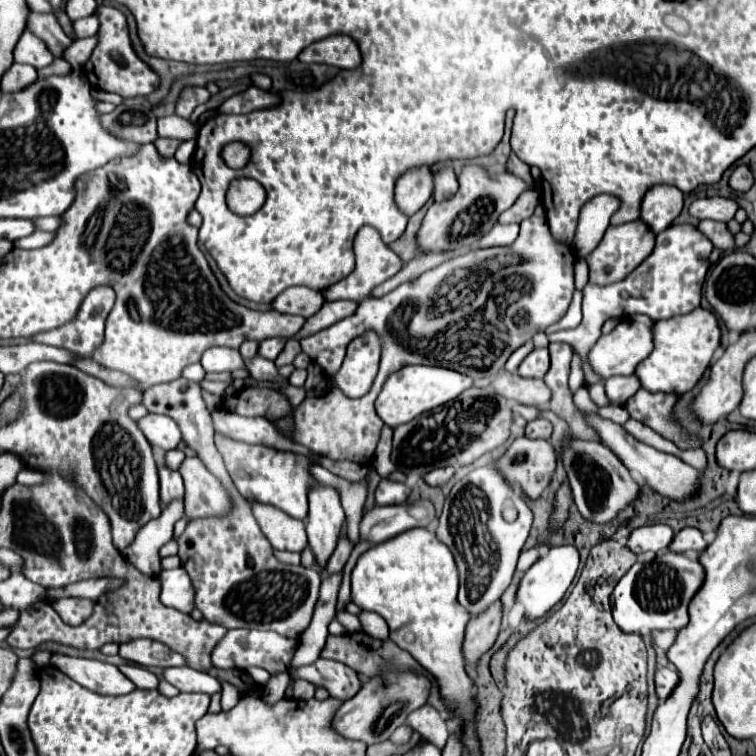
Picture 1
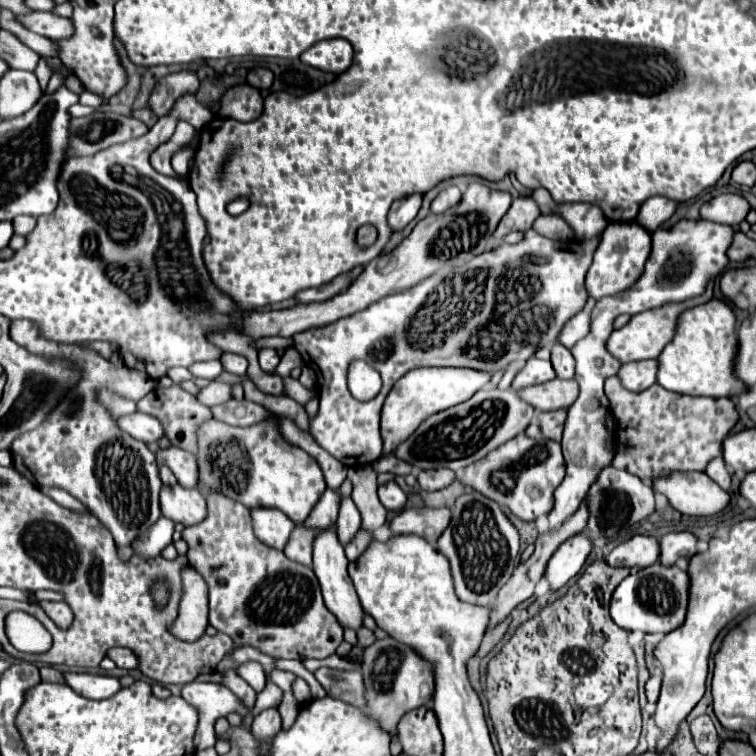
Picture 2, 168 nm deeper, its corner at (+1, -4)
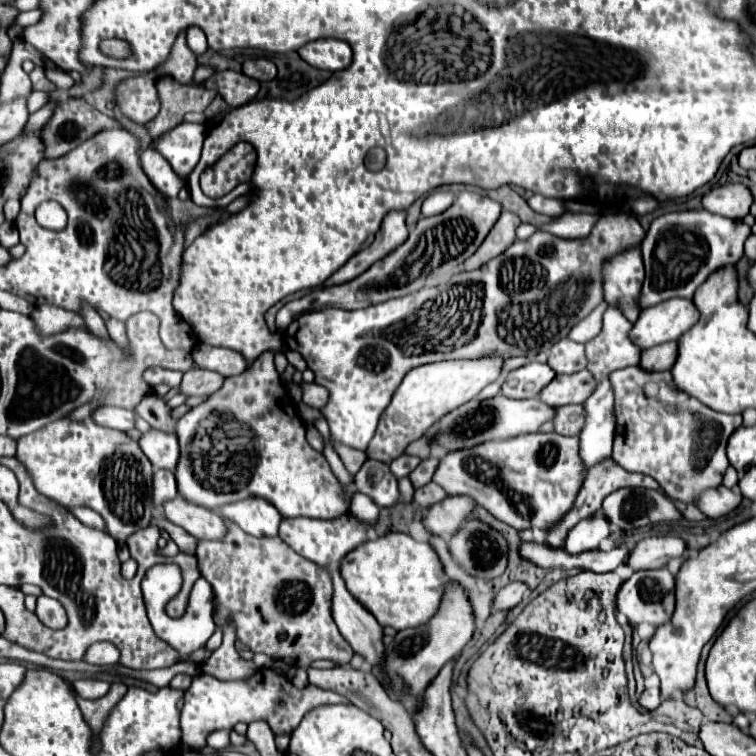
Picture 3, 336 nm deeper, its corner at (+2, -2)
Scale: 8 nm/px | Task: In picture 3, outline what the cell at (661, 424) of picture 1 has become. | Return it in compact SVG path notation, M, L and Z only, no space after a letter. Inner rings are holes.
M629 366L611 374L615 390L615 416L617 416L617 438L613 444L613 460L627 472L639 472L655 478L671 500L697 504L699 496L709 488L719 488L723 474L729 468L725 446L729 436L741 426L741 416L729 416L711 410L697 398L679 390L673 382L671 370L649 372L641 366Z

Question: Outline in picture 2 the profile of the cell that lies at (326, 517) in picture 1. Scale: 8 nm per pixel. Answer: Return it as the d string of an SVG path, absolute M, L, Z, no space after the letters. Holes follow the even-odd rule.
M324 528L316 538L314 538L314 544L312 544L312 568L314 568L314 574L320 582L320 588L322 588L322 596L324 596L324 602L328 606L328 610L338 618L338 622L342 626L348 626L348 628L360 628L362 626L362 616L364 616L364 610L360 608L360 600L354 592L354 586L352 586L352 580L348 578L348 572L346 572L346 566L348 566L348 560L344 556L344 548L342 544L338 542L338 536L336 536L336 530L334 528Z

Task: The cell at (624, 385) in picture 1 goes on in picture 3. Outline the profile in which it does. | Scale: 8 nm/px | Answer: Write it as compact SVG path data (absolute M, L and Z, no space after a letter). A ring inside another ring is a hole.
M665 342L661 346L653 346L645 350L641 356L641 366L645 370L661 372L661 370L669 370L675 358L677 358L677 342Z

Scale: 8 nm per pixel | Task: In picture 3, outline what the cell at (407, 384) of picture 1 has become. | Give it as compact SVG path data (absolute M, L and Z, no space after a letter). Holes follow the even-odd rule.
M475 358L475 360L447 360L423 364L407 372L401 386L397 388L391 404L381 414L375 436L367 446L367 456L391 464L405 448L421 438L441 416L473 400L487 384L495 382L501 376L503 358Z

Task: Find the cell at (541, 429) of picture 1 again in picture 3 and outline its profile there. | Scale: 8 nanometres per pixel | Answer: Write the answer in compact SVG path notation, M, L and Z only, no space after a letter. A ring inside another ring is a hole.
M569 404L557 408L557 418L553 420L555 432L563 436L577 436L585 426L585 408L583 404Z

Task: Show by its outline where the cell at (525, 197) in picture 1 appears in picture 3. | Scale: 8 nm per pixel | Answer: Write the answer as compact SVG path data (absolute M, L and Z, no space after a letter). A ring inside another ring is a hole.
M507 210L501 212L497 224L491 228L489 236L479 246L479 250L465 262L463 270L477 270L479 266L489 262L491 258L503 254L515 242L515 230L519 224L521 224L521 220L517 214L507 212Z

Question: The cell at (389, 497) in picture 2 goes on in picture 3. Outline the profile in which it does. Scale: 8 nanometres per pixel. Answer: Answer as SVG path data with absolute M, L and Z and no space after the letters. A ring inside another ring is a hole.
M371 462L361 472L357 472L355 486L381 508L393 506L399 500L397 478L391 474L389 464L385 462Z

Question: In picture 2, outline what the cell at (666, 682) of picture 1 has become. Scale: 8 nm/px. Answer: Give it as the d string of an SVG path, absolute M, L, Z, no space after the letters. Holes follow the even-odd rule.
M660 674L650 676L650 680L646 682L646 696L648 696L648 702L652 702L652 704L654 704L654 702L658 700L660 686L662 686L662 676L660 676Z

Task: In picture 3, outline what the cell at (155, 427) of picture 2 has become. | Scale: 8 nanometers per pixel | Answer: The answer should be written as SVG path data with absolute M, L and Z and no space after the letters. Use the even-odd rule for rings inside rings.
M99 406L91 412L93 422L99 426L115 428L115 430L131 430L135 428L135 412L119 408L119 406Z

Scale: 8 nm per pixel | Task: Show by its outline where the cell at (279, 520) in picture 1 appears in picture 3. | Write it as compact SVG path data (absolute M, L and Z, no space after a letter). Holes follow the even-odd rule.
M245 498L217 508L223 520L235 522L241 530L253 536L277 536L281 514L263 498Z

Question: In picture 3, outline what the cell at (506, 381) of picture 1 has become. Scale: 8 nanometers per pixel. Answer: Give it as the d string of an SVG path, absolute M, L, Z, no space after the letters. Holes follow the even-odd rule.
M579 370L569 376L559 374L541 390L539 398L553 408L565 404L583 404L593 394L595 386L597 384L589 370Z

